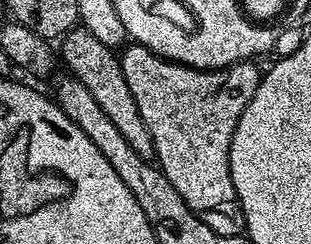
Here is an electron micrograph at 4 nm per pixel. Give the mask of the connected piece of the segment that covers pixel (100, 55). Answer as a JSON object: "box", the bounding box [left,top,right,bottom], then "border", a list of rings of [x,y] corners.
{"box":[57,28,154,160],"border":[[[82,28],[68,30],[63,35],[57,46],[57,54],[62,65],[63,62],[67,65],[66,73],[81,84],[85,84],[93,100],[97,100],[101,112],[105,112],[105,116],[109,116],[109,120],[117,124],[121,136],[125,136],[125,144],[129,144],[129,148],[133,148],[133,152],[137,152],[137,156],[141,156],[144,160],[154,159],[153,136],[149,136],[149,128],[145,120],[141,120],[141,108],[137,108],[137,100],[133,100],[133,92],[129,92],[129,84],[125,84],[125,72],[121,72],[119,54],[110,50],[105,44],[101,44],[101,40],[93,36],[93,32]]]}

